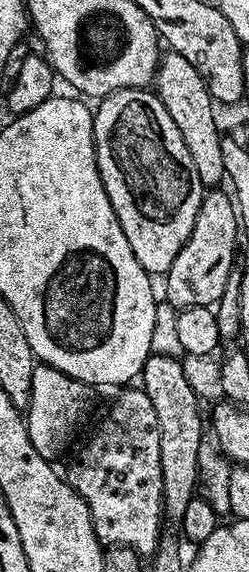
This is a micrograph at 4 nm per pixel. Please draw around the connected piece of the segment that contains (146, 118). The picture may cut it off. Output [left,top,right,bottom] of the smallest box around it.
[93,89,207,276]

